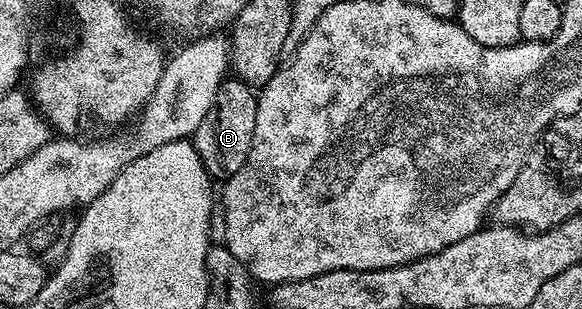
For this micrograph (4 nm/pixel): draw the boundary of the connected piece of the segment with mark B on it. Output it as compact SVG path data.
M226 78L215 94L211 110L207 110L207 118L203 118L203 122L199 122L194 130L191 137L193 145L214 181L230 180L243 166L243 162L247 162L247 154L251 154L251 142L255 134L257 98L258 93L244 81Z

